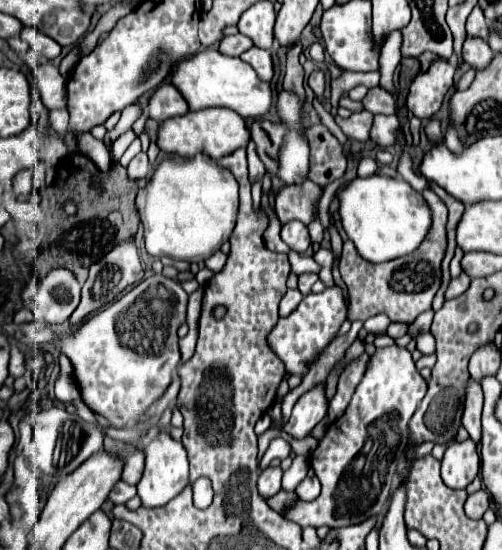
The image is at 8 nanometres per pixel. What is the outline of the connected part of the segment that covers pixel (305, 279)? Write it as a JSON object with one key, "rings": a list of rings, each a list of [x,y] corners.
{"rings":[[[301,273],[301,275],[299,275],[299,291],[301,291],[303,295],[307,295],[317,281],[319,281],[317,273]]]}

